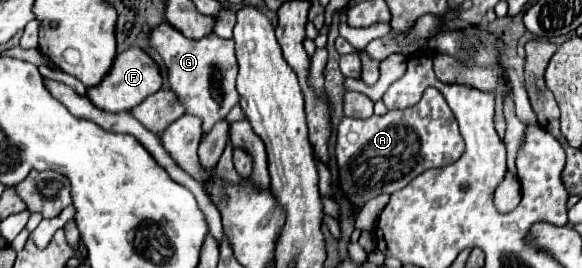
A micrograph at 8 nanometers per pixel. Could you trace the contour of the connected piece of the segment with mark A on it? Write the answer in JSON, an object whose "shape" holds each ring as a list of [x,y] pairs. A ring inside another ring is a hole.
{"shape":[[[428,88],[422,100],[412,108],[394,110],[386,116],[372,116],[366,120],[344,118],[340,122],[336,142],[340,188],[360,210],[370,198],[402,190],[428,168],[456,162],[462,152],[464,140],[458,132],[458,122],[452,110],[436,88]]]}

